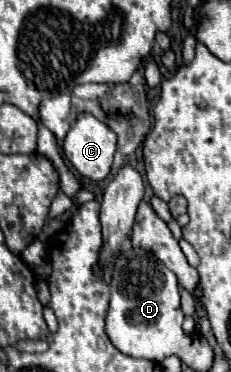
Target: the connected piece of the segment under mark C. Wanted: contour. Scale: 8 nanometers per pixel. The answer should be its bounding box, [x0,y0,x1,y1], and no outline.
[63,112,117,180]

